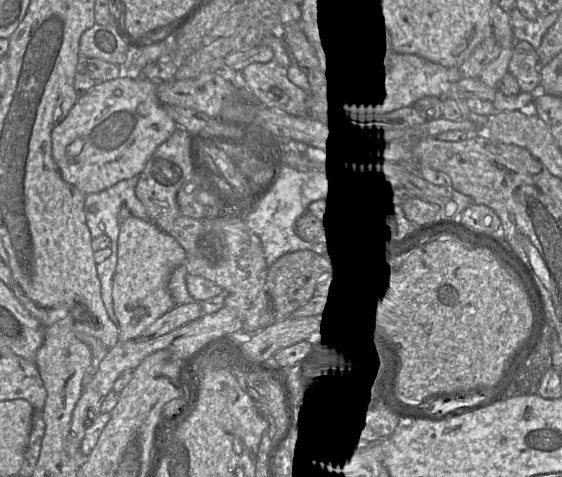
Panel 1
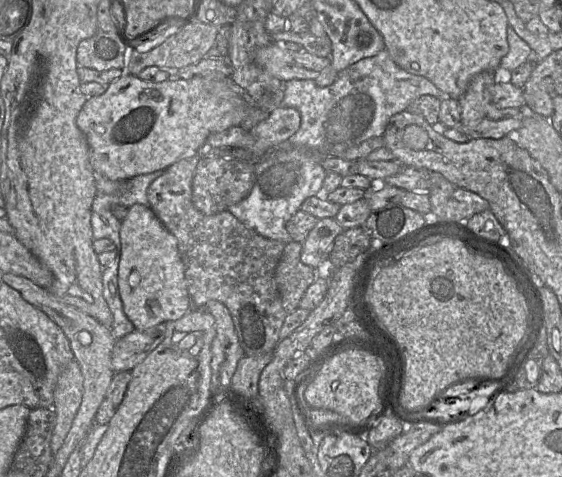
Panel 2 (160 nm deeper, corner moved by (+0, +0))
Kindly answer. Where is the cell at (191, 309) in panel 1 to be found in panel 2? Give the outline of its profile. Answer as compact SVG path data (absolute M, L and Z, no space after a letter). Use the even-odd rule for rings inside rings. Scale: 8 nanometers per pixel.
M166 323L145 330L134 330L117 339L112 351L111 363L114 372L132 371L164 339Z

